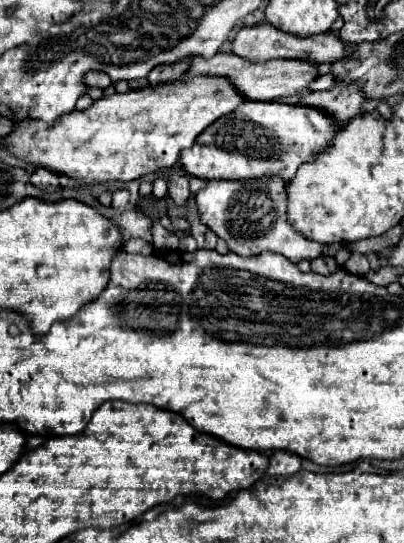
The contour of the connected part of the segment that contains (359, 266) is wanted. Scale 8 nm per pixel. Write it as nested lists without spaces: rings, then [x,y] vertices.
[[[352,254],[352,258],[346,262],[344,268],[346,268],[348,272],[356,274],[356,276],[362,276],[364,272],[370,270],[370,266],[368,266],[368,258],[362,256],[362,254]]]

